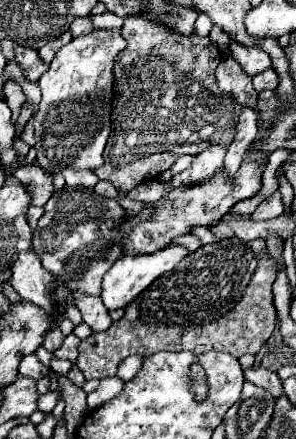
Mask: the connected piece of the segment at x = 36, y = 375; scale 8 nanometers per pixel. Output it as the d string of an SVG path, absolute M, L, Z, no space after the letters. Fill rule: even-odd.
M31 353L31 355L25 355L19 363L19 375L25 375L25 377L31 377L31 379L41 379L49 373L49 369L45 365L39 363L37 355Z

